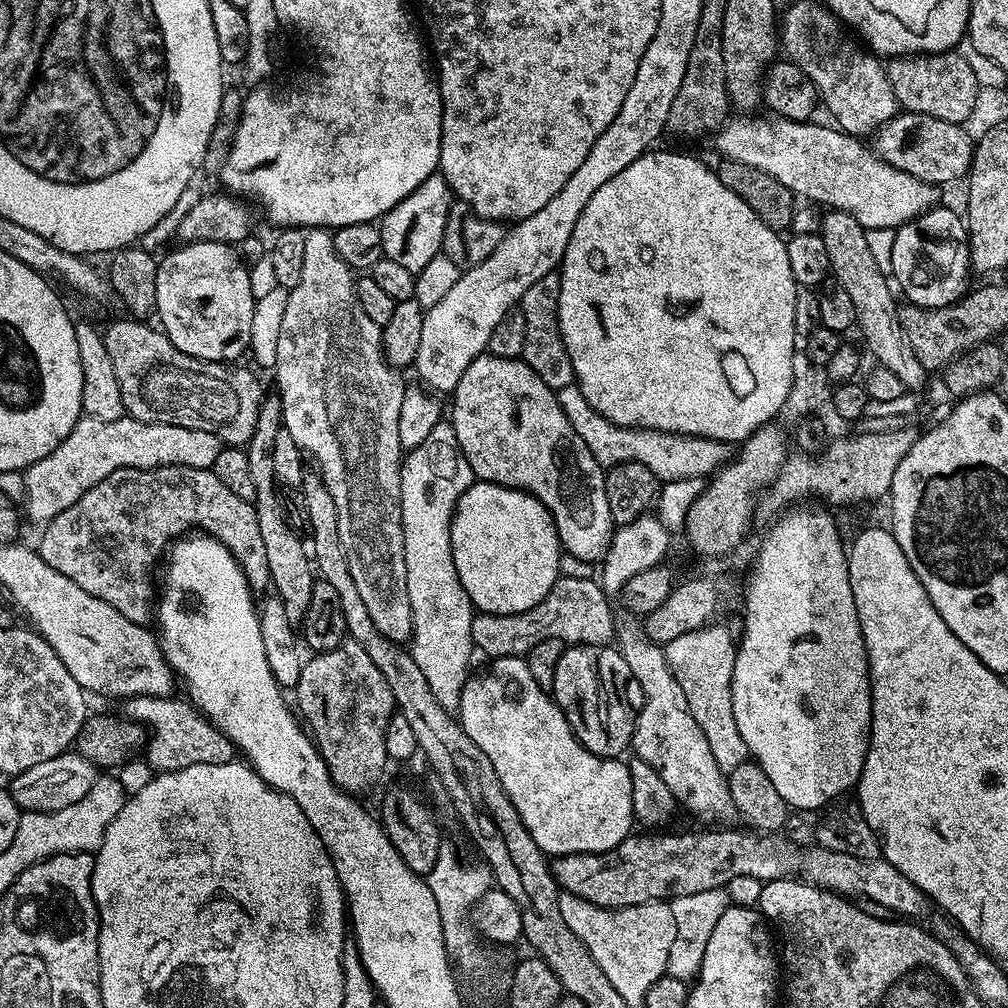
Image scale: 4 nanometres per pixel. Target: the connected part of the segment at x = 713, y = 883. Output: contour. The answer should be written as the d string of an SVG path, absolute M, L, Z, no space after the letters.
M725 830L688 832L685 836L636 835L628 835L618 848L608 852L575 852L555 857L550 864L553 879L563 891L590 902L596 908L625 908L649 904L651 900L671 902L677 896L698 894L701 890L727 889L732 878L756 872L756 840L730 836Z

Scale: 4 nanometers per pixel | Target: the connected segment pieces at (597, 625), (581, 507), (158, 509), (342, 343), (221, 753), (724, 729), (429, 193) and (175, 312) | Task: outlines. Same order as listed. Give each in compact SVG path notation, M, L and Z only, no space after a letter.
M561 575L557 579L556 585L550 590L550 594L546 598L542 598L542 602L538 602L538 606L534 606L522 614L477 611L472 617L470 626L472 642L479 651L481 648L488 658L497 656L527 657L528 651L534 646L538 646L538 642L543 642L545 638L558 638L569 645L603 644L608 646L613 643L614 637L617 635L618 624L616 620L612 621L612 608L608 605L607 599L609 600L609 597L603 587L595 579L583 580Z
M483 352L473 362L470 362L470 366L466 368L465 372L470 374L470 390L474 390L474 400L478 400L478 406L486 406L486 408L490 408L490 396L502 400L502 392L506 392L506 394L510 394L510 398L506 396L506 404L508 404L508 402L518 402L520 412L522 412L522 438L519 439L518 432L514 430L514 428L520 426L520 424L518 424L517 426L512 426L512 438L516 438L516 440L512 440L512 442L492 442L491 484L502 485L504 488L516 488L539 498L542 502L542 506L546 506L546 510L552 515L552 521L554 522L556 533L560 539L561 549L563 549L565 553L573 555L574 558L580 558L586 561L603 561L604 557L608 555L609 548L612 546L612 534L614 531L612 515L610 514L610 502L606 502L606 486L604 485L606 472L605 469L601 468L600 464L595 460L594 455L592 455L590 450L587 449L586 442L584 442L582 438L579 437L579 434L575 432L574 426L571 425L571 422L563 412L562 406L559 404L557 393L550 386L546 386L546 382L542 382L542 378L538 378L538 374L534 374L534 370L530 370L530 366L524 363L523 359L520 358L499 358L498 355Z
M171 464L165 468L119 468L114 470L114 474L110 474L106 478L102 478L102 482L98 482L90 490L86 490L86 494L82 494L82 498L78 498L78 502L74 502L74 506L70 506L66 510L62 510L53 520L47 521L43 525L44 533L40 536L40 546L38 545L38 553L49 566L66 578L70 578L72 582L76 582L86 593L98 597L109 603L119 614L124 615L132 623L147 625L154 616L154 594L152 598L152 563L165 555L166 549L179 537L191 533L193 530L199 530L201 533L207 533L209 536L216 537L232 552L232 556L244 569L245 578L252 590L258 588L269 587L269 575L266 560L266 549L262 544L261 531L258 530L258 518L255 516L255 510L251 503L238 498L233 491L228 490L226 486L219 481L212 470L206 468L191 468L190 466L178 466Z
M326 228L311 229L305 238L305 257L302 258L301 276L296 285L288 293L286 314L282 318L282 330L278 333L278 354L274 361L276 367L276 384L283 408L283 427L288 429L298 442L300 448L309 457L316 459L315 467L325 482L325 486L334 498L337 507L338 536L345 550L346 562L350 575L358 588L366 611L378 634L386 641L403 645L412 638L412 607L410 606L410 590L406 590L406 558L404 557L404 531L402 530L402 510L400 509L400 466L402 463L402 447L399 440L399 420L402 410L403 394L406 381L399 376L397 369L386 361L381 349L381 325L375 324L361 310L356 302L353 269L335 252L332 242L333 233Z
M134 696L123 701L123 715L129 720L136 721L137 724L146 726L150 735L146 740L146 751L148 750L148 760L153 764L156 772L173 772L180 770L191 764L226 764L233 759L234 745L223 732L217 731L215 724L193 706L187 699L174 700L170 696L150 697Z
M716 622L679 634L678 638L663 645L670 670L678 686L682 686L686 706L694 722L702 726L702 734L706 734L710 750L721 766L736 765L746 756L742 734L738 734L738 726L734 722L732 705L731 674L736 661L736 649L734 636L732 640L731 634L719 628Z
M428 176L426 182L422 182L422 186L415 188L380 217L379 251L387 259L406 266L406 270L413 274L419 273L432 258L442 252L440 243L444 240L444 227L448 224L448 200L450 201L448 183L443 176Z
M198 241L176 246L168 257L161 259L157 270L157 294L155 315L160 315L159 327L164 335L182 350L196 359L236 362L243 352L249 351L250 325L254 318L256 299L251 296L249 269L236 257L237 250L227 243Z

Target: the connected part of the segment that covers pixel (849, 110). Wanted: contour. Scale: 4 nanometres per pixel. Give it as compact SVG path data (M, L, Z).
M827 7L818 10L812 16L812 44L810 40L804 44L799 61L817 88L823 107L828 107L829 114L837 120L833 121L840 131L868 138L898 115L895 90L888 81L885 65L871 51L855 48L843 31L841 21Z

